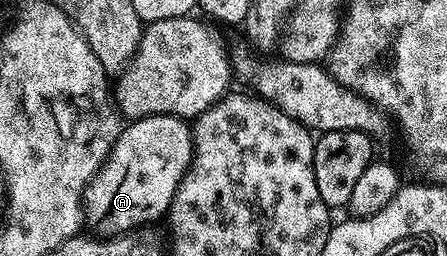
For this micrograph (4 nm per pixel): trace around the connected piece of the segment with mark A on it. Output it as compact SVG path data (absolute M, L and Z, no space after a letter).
M178 115L133 119L121 130L104 164L84 190L82 215L100 237L135 232L155 219L163 220L174 193L192 163L192 129Z

